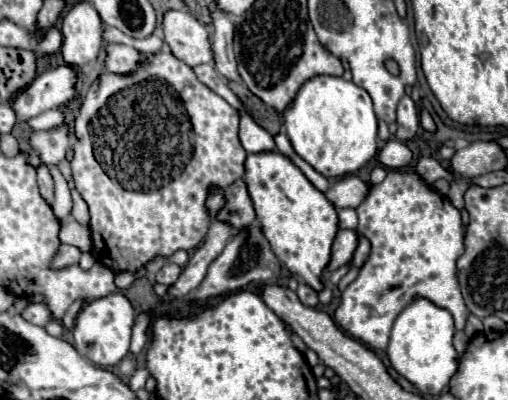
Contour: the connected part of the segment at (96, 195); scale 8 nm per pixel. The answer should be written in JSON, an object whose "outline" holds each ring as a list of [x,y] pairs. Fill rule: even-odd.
{"outline":[[[156,53],[154,59],[150,63],[138,63],[134,73],[128,75],[116,75],[116,73],[104,73],[100,75],[88,89],[88,93],[84,95],[80,113],[76,117],[76,145],[74,145],[74,159],[72,159],[72,175],[74,175],[74,183],[78,193],[82,195],[82,199],[88,203],[90,207],[90,229],[92,229],[92,255],[100,261],[110,265],[116,273],[118,271],[136,271],[142,269],[148,261],[152,261],[156,255],[164,255],[170,257],[174,251],[178,249],[196,249],[204,235],[208,233],[208,225],[210,225],[210,215],[206,211],[206,199],[210,197],[212,189],[224,189],[230,183],[234,183],[236,179],[240,179],[244,175],[244,157],[246,151],[240,145],[238,139],[238,111],[234,107],[230,107],[220,95],[216,95],[212,89],[208,89],[204,83],[198,81],[198,77],[194,75],[192,67],[188,67],[184,61],[176,59],[172,53]]]}

